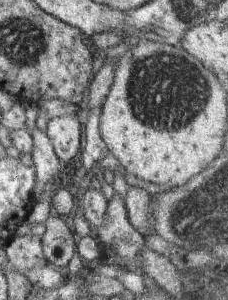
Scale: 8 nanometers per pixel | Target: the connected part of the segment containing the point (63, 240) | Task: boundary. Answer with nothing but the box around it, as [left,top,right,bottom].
[42,213,76,267]

